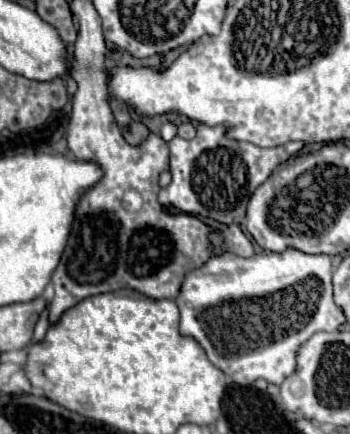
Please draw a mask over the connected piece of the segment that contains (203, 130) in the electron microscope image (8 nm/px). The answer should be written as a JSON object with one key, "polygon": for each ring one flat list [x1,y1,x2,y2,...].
{"polygon":[[199,124,197,136,193,140,175,136,169,142,169,164,173,180,159,192,159,202,165,208,173,206,179,212,207,216,223,224,241,224,245,218,247,202,255,188,263,184,279,164,287,162,305,146,303,142,287,142,275,148,259,148,249,142,229,140,223,132,223,126]]}

